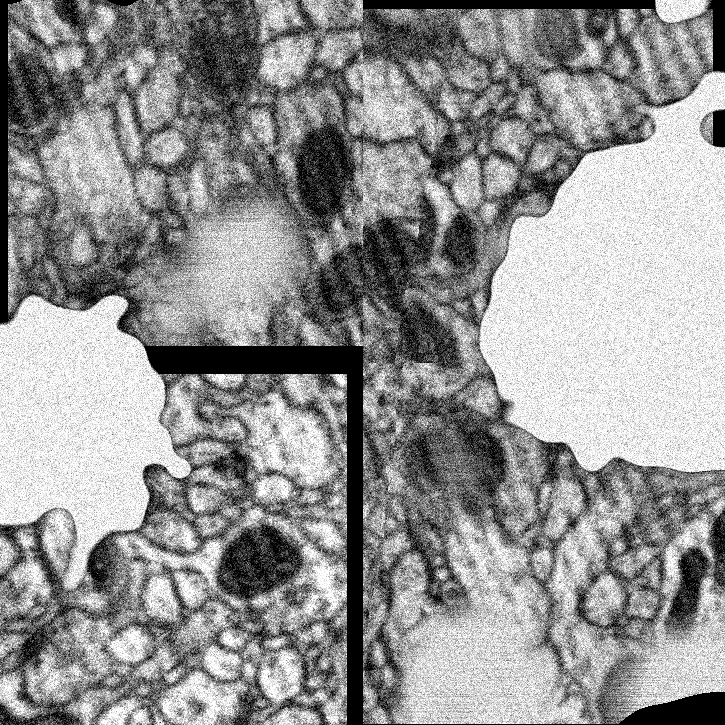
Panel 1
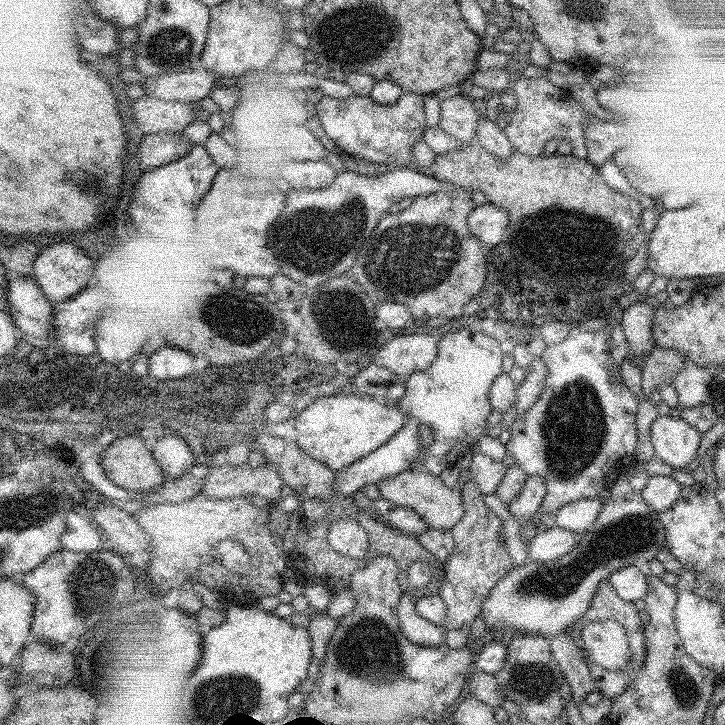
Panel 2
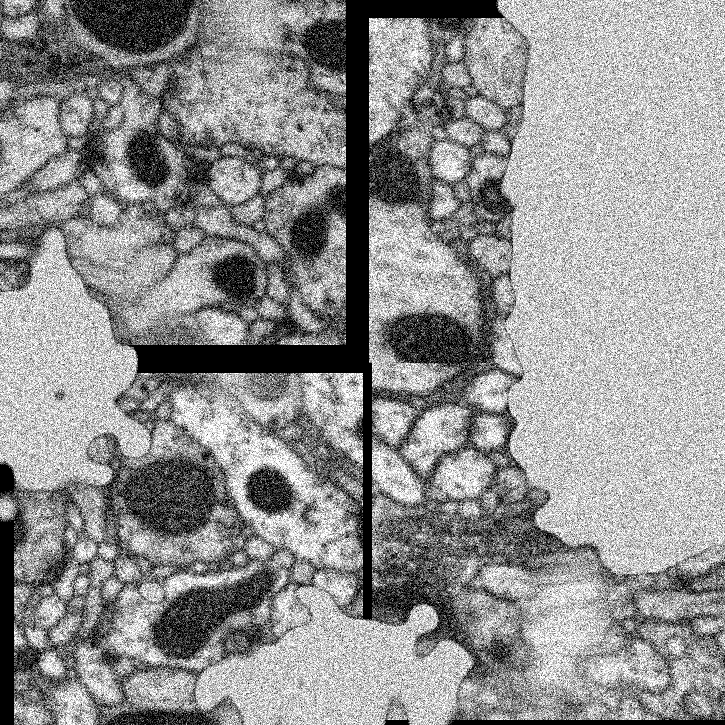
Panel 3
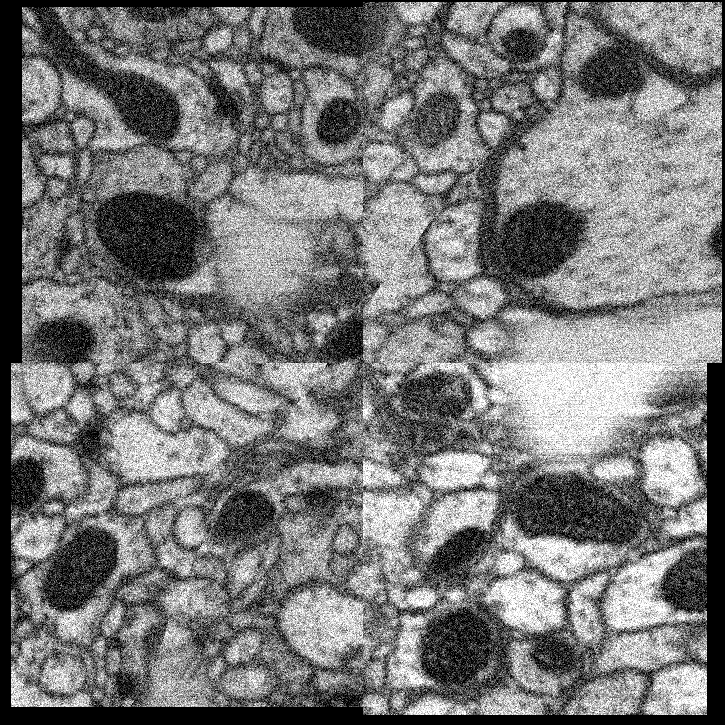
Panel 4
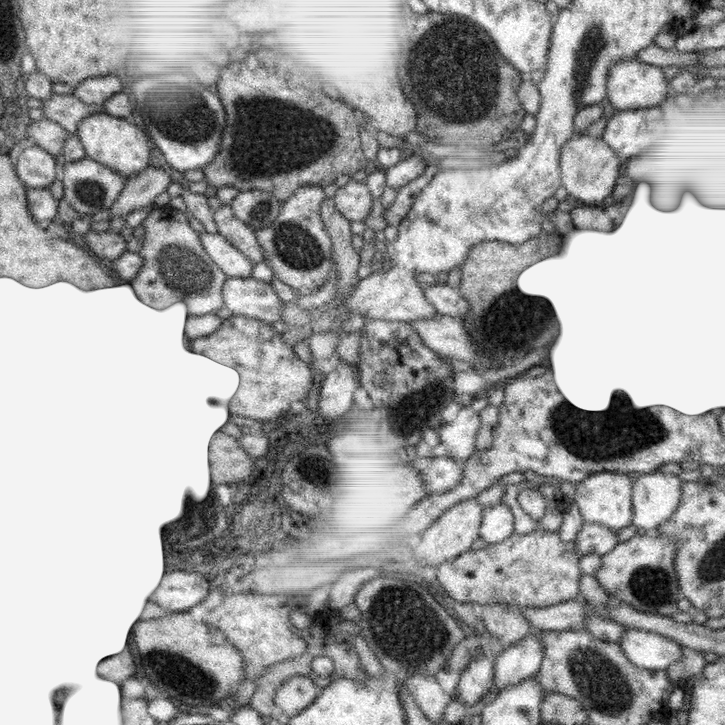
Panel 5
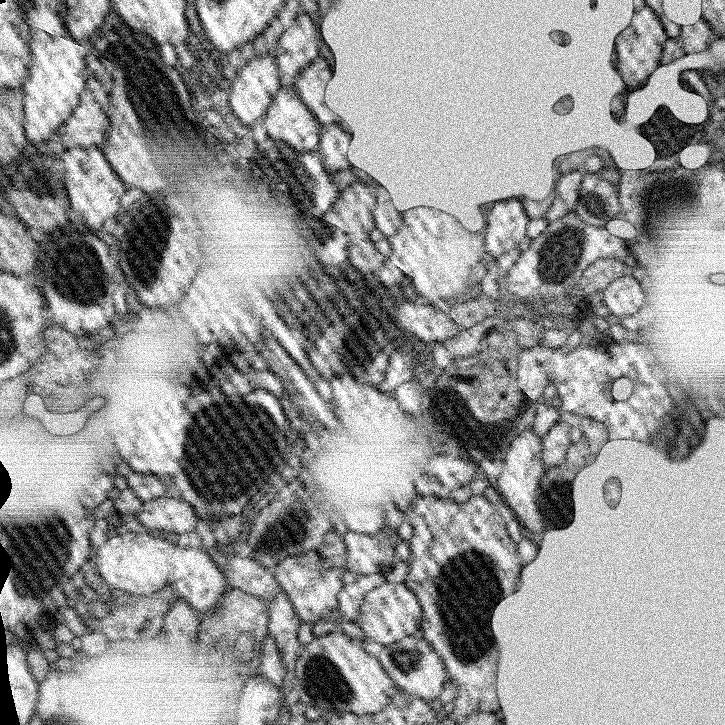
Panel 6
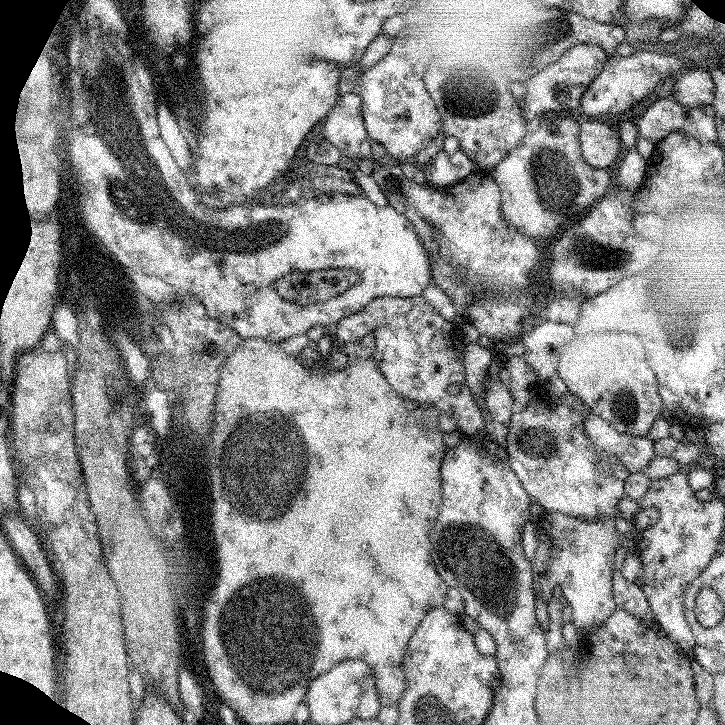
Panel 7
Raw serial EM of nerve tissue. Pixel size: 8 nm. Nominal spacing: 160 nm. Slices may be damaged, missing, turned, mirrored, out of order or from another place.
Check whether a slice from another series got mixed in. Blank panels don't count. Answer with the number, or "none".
7

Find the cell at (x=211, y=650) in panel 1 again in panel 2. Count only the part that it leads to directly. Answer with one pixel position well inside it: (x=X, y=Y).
(x=660, y=492)

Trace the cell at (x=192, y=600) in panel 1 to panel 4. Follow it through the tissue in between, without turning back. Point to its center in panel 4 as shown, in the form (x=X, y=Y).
(x=104, y=485)

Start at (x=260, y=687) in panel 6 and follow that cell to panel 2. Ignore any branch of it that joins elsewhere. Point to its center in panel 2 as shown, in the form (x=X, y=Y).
(x=629, y=584)

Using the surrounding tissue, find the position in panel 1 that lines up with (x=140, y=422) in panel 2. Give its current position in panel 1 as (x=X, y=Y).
(x=201, y=121)

